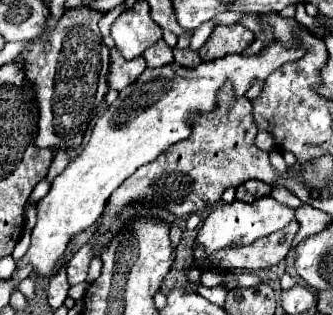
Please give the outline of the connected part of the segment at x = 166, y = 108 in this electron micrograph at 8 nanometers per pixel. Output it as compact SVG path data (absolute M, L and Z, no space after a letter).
M274 41L252 57L226 55L200 63L194 69L176 63L146 69L132 85L122 89L118 99L98 117L86 147L58 177L54 177L50 193L38 201L38 221L32 229L32 243L26 255L16 261L16 267L22 269L32 265L34 275L50 277L72 239L94 225L102 215L112 191L116 191L140 165L154 161L158 153L190 135L190 125L186 121L188 113L212 111L216 103L214 95L226 81L232 81L236 95L244 95L254 79L264 81L272 71L302 55L302 47L282 47Z

